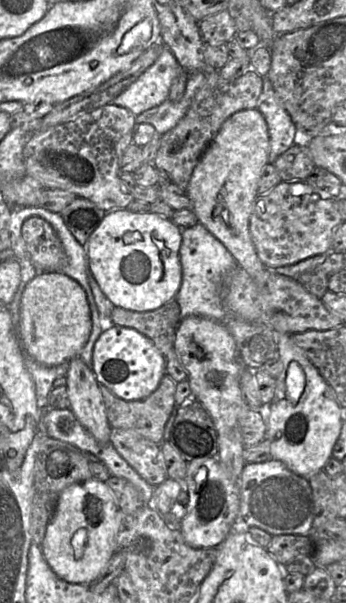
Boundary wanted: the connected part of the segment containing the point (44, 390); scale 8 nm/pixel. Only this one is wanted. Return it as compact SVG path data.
M25 355L25 365L33 379L37 405L42 411L42 408L50 407L48 405L48 396L53 388L53 382L59 377L66 376L68 362L56 366L45 366L29 355Z

